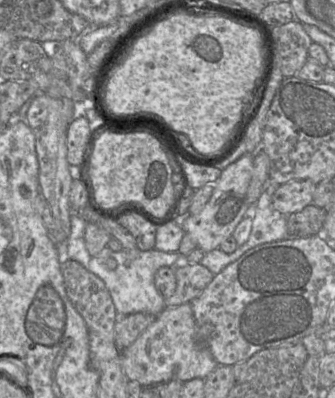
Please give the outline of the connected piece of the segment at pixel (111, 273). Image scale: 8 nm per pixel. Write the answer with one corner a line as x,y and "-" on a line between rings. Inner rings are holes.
73,212
70,218
70,234
66,240
67,258
83,265
88,271
98,276
105,283
116,311
120,316
134,313
146,313
158,316
165,308
165,299
157,290
154,282
156,271
163,267
176,267
181,262
181,255
177,252
163,252
157,249
141,251
139,249
123,249
114,252
105,246
97,256
91,256
86,249
84,231
86,220
-
107,258
114,258
117,267
114,270
106,266

